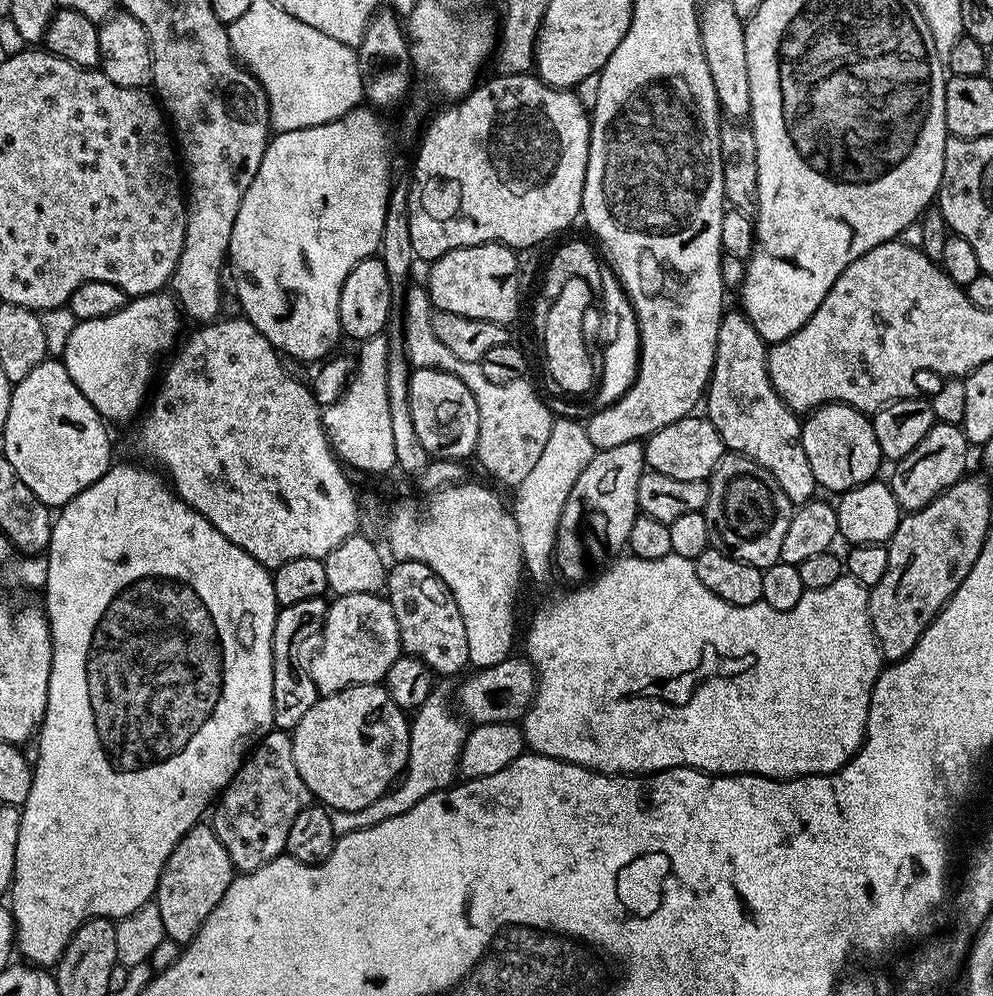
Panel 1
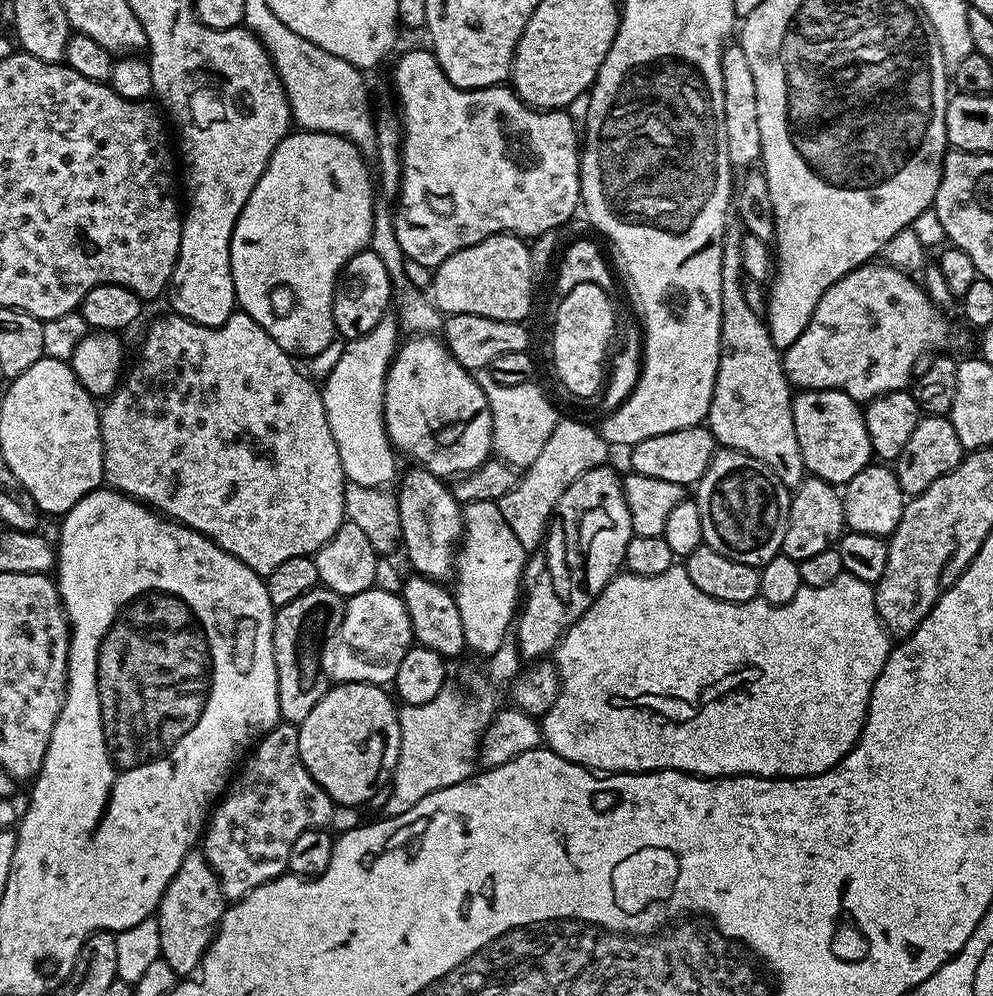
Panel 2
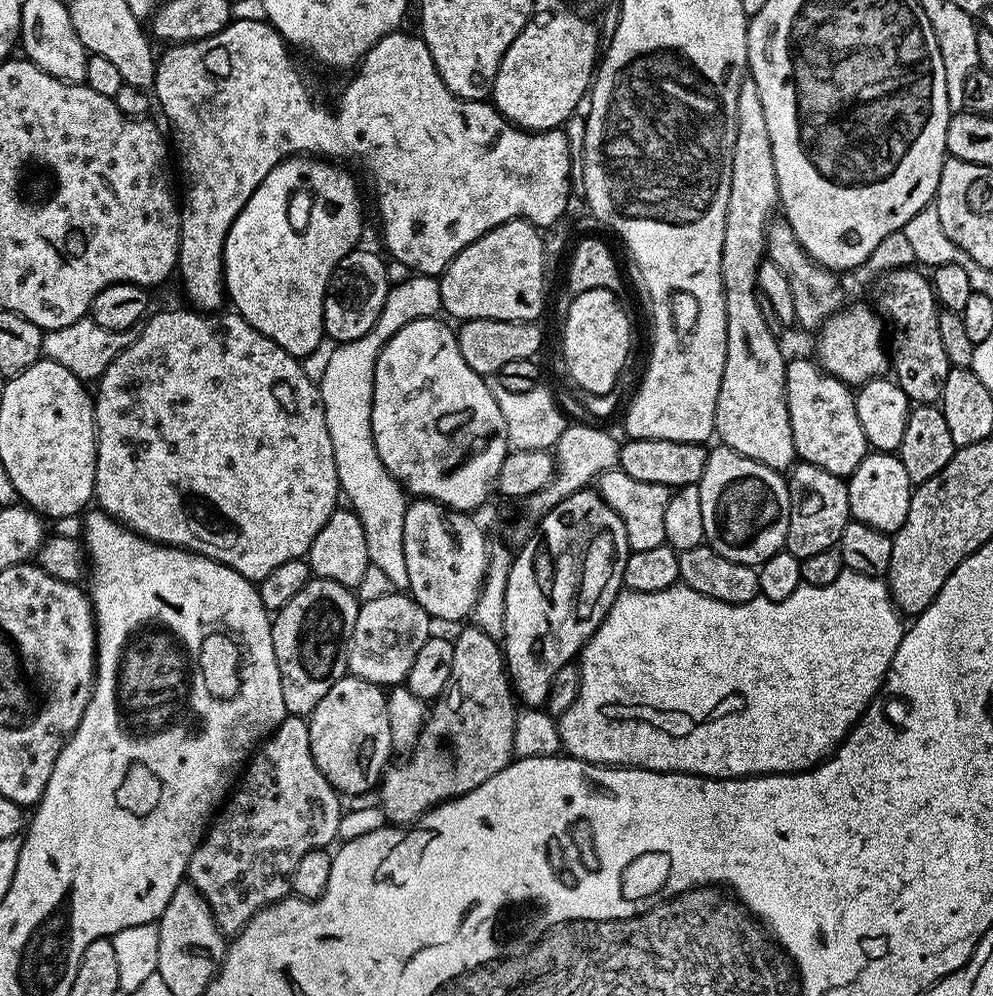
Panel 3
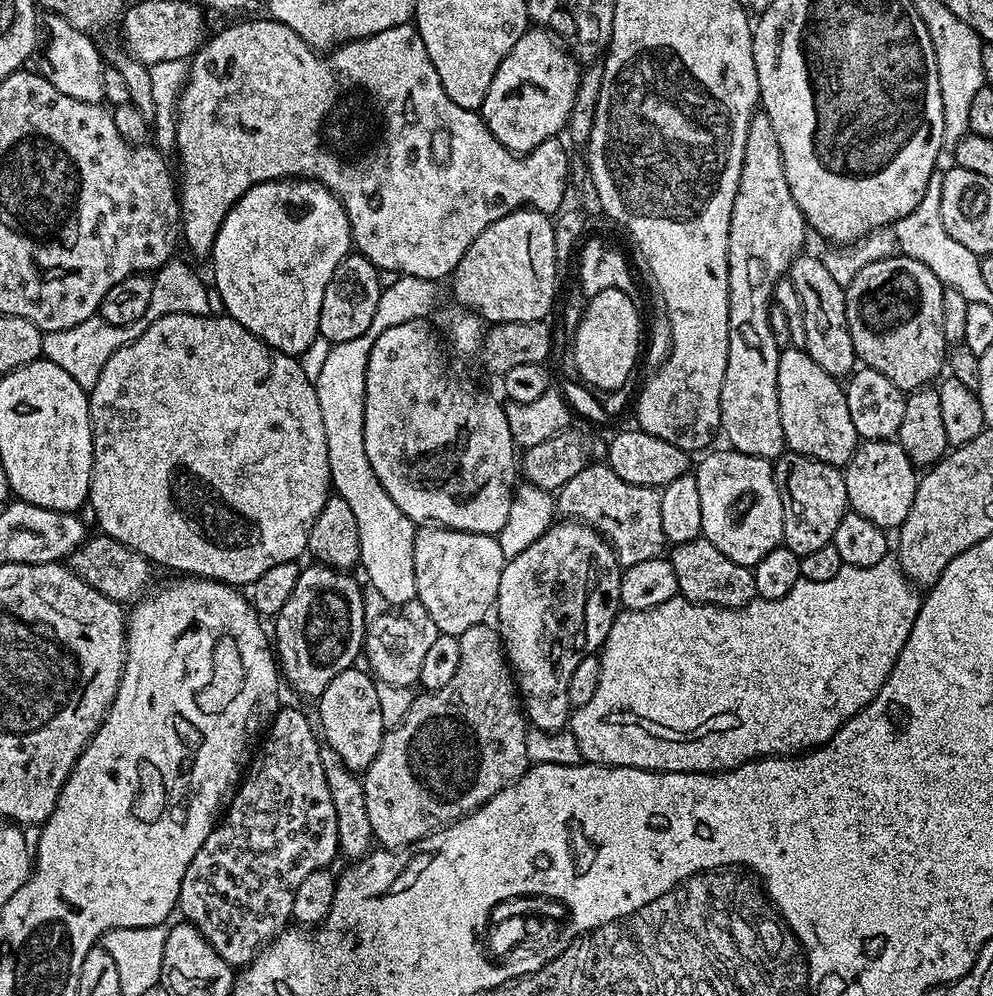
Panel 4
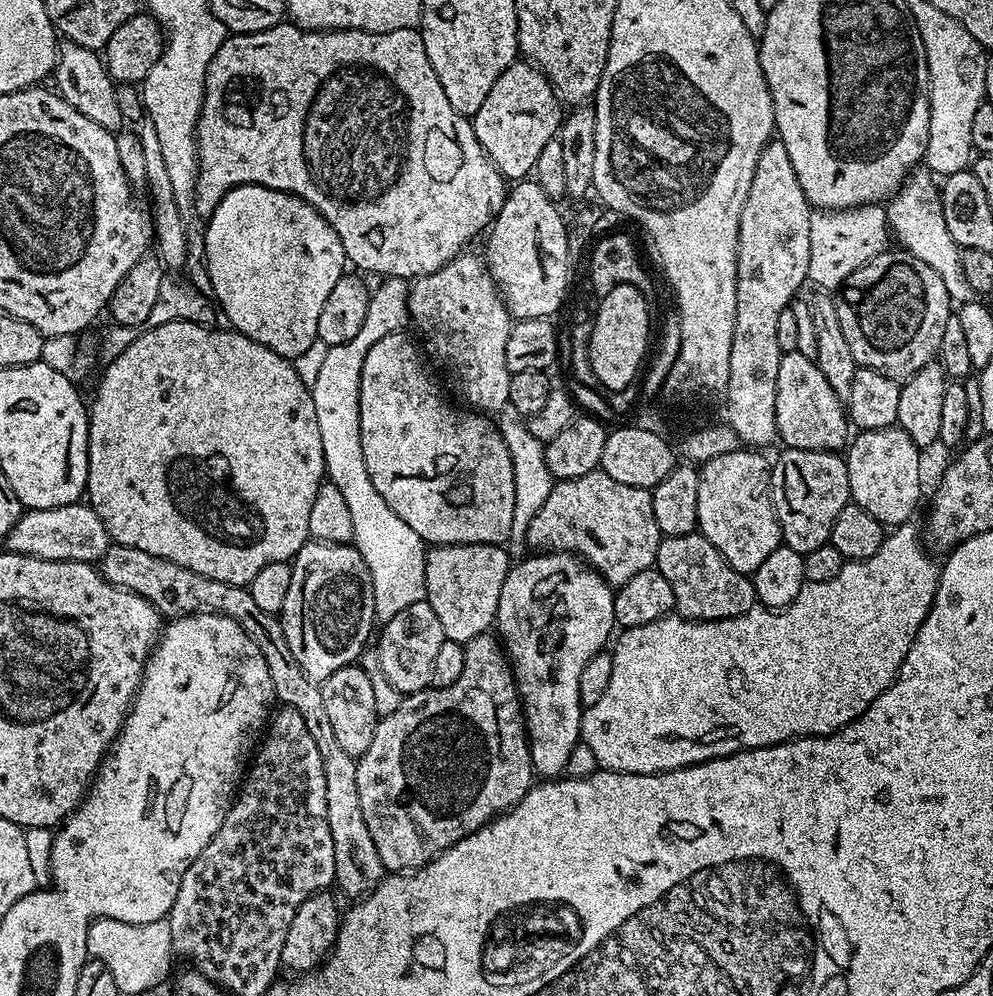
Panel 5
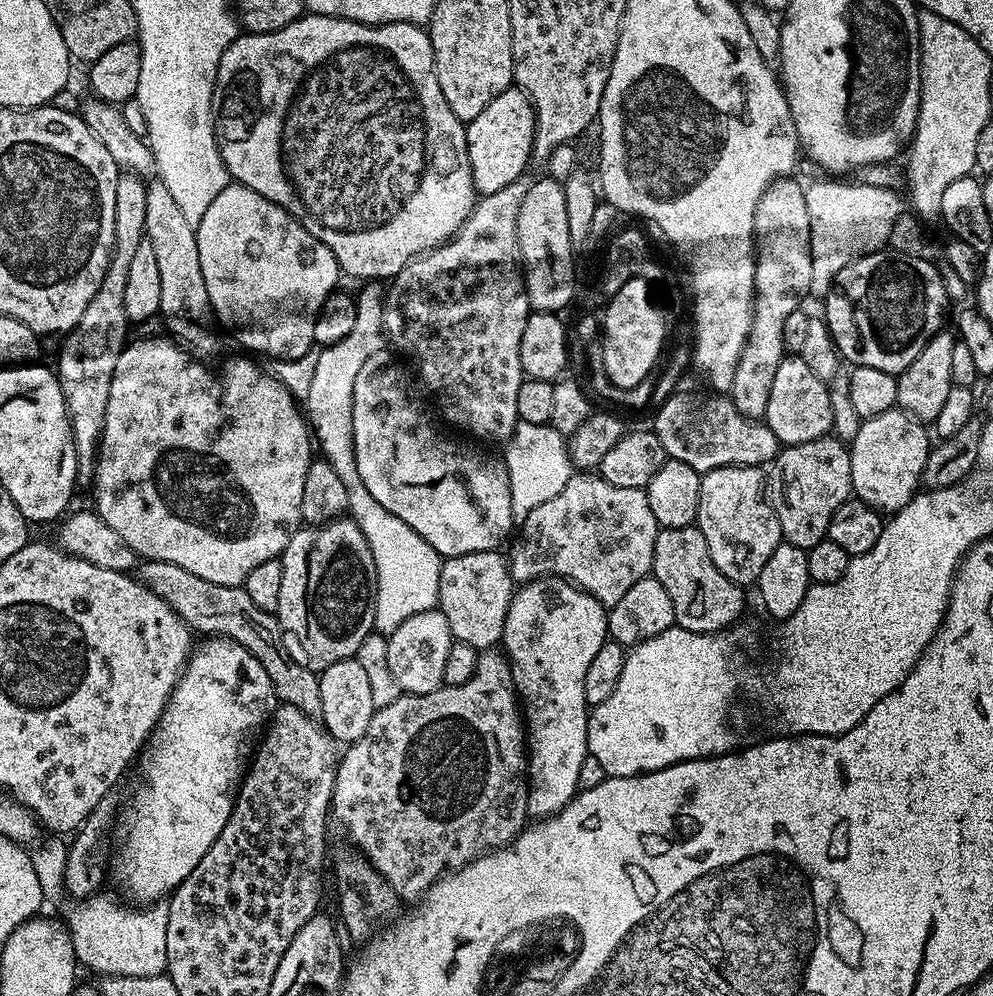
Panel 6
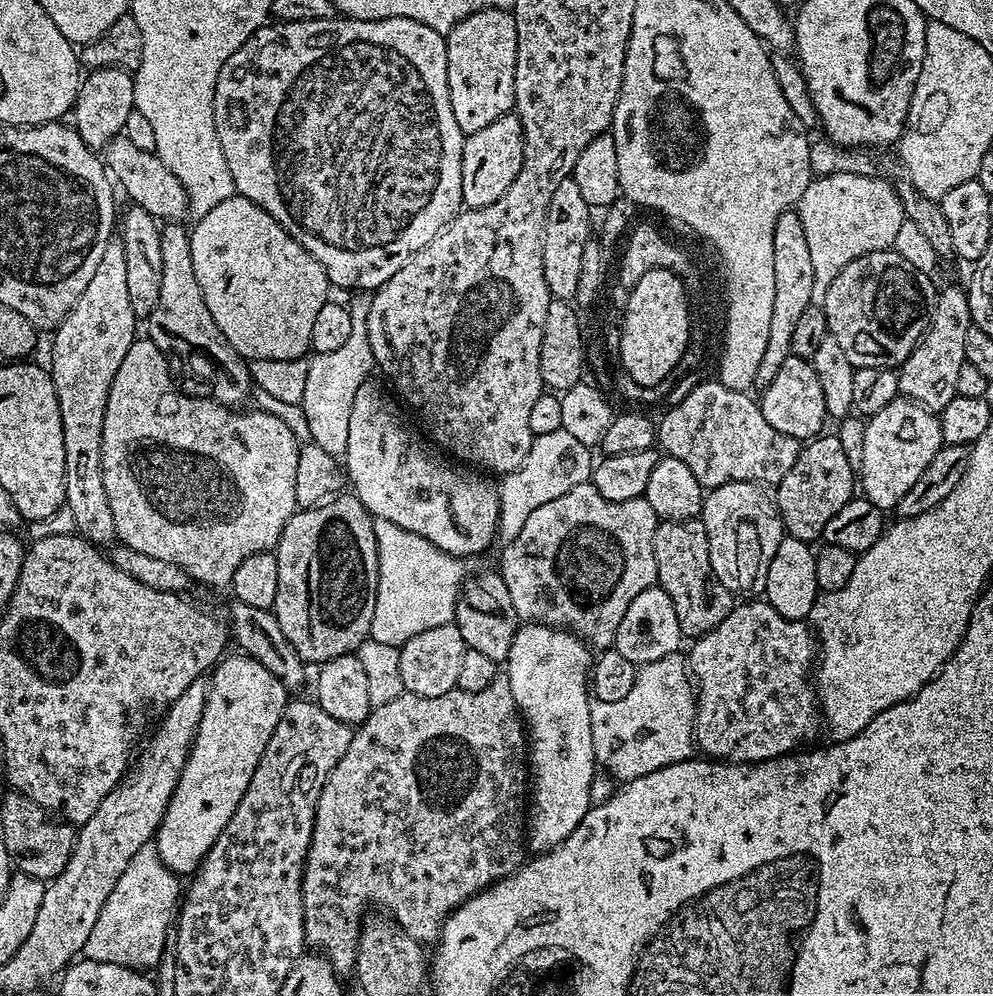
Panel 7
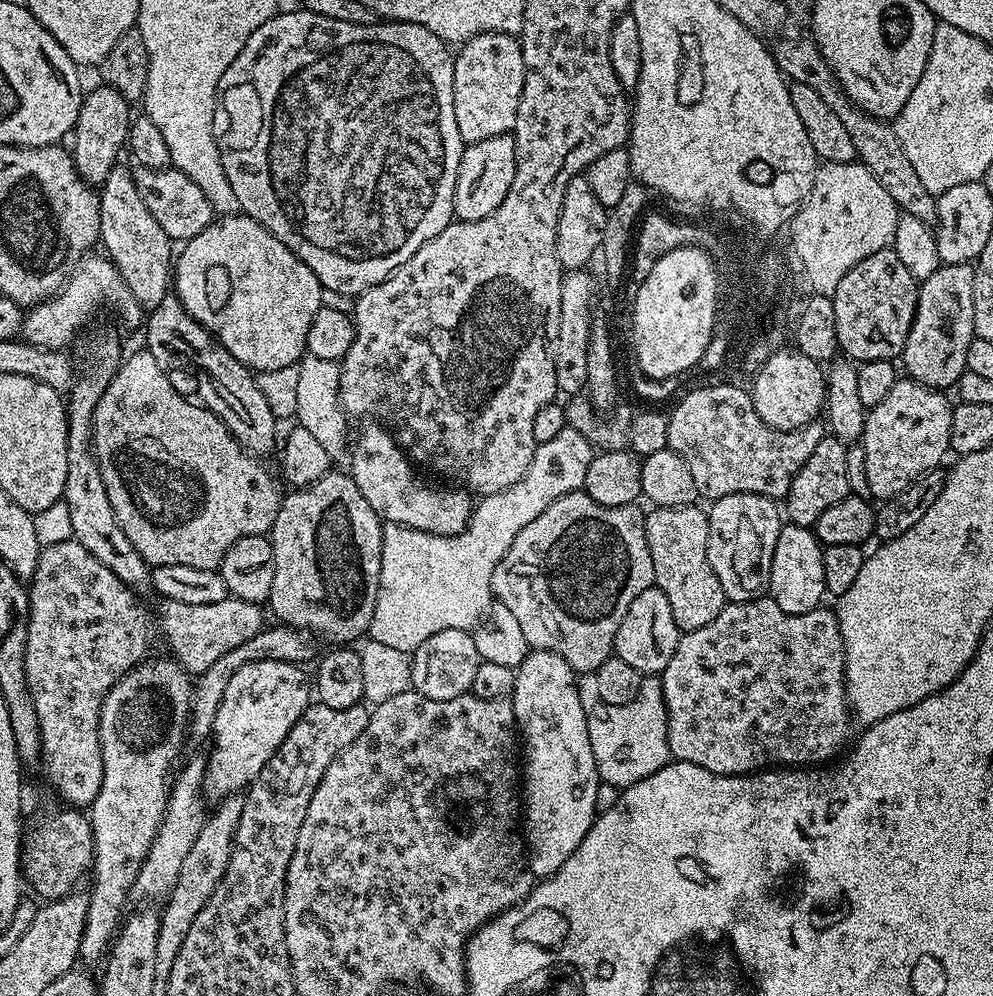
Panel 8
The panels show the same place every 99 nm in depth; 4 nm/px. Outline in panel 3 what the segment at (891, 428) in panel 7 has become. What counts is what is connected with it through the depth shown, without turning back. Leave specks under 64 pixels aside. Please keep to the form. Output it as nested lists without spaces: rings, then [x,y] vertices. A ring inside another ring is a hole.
[[[869,451],[868,455],[862,458],[860,465],[852,471],[852,475],[847,477],[846,483],[851,519],[889,534],[895,534],[902,522],[906,522],[906,510],[910,510],[914,486],[906,474],[906,466],[902,466],[899,455]]]

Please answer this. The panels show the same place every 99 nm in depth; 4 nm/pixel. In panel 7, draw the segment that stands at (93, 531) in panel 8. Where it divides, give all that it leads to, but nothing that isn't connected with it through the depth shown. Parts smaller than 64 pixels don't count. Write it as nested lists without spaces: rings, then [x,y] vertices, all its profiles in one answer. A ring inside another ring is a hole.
[[[114,234],[106,242],[106,250],[90,283],[82,290],[82,298],[74,302],[64,321],[56,325],[56,337],[52,340],[50,371],[58,394],[62,446],[66,450],[64,503],[73,522],[88,528],[110,526],[114,522],[103,481],[102,422],[106,418],[106,402],[110,398],[110,386],[114,386],[114,374],[118,374],[126,350],[130,350],[138,338],[136,324],[138,317],[130,306],[126,283],[124,237]]]

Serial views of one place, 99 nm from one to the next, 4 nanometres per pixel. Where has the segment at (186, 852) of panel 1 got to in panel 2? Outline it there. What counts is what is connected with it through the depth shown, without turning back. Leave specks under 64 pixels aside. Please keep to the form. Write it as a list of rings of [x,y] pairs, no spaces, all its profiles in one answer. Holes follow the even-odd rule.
[[[203,851],[187,852],[182,858],[182,866],[178,866],[178,874],[174,874],[170,886],[166,886],[166,894],[162,894],[154,916],[162,934],[161,957],[170,964],[177,977],[191,977],[201,967],[204,951],[216,936],[225,907],[220,880],[209,866]]]

